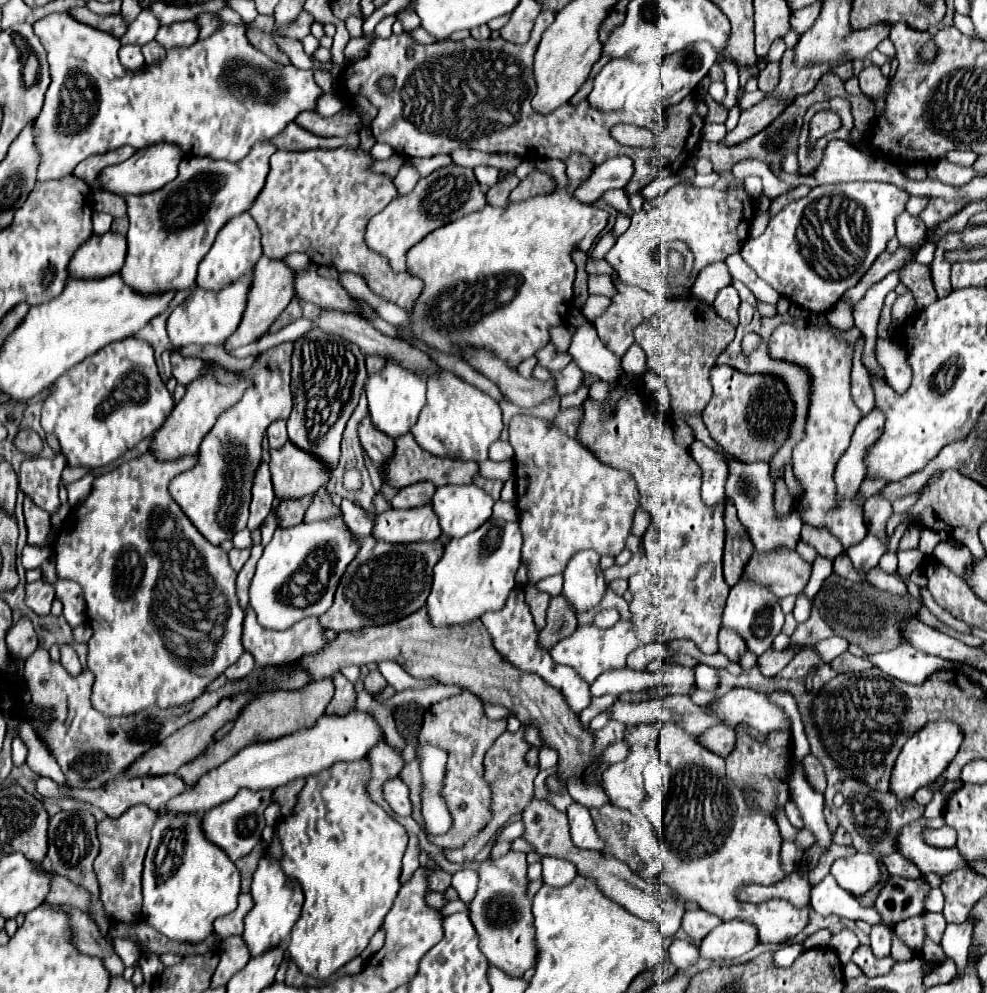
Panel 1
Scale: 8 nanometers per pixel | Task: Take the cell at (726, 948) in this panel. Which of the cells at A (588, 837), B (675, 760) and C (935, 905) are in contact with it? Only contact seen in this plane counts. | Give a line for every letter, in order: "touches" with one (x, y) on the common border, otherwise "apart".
A: apart
B: touches (746, 921)
C: apart

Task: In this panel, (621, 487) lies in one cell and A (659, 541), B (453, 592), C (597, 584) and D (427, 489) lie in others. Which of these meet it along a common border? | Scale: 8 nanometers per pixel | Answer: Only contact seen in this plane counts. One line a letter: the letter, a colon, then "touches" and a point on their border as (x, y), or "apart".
A: touches (613, 467)
B: touches (522, 542)
C: touches (579, 551)
D: apart

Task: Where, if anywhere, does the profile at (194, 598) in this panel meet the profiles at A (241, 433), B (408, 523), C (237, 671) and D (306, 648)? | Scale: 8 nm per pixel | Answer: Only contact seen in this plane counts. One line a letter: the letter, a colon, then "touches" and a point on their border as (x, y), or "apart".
A: touches (182, 509)
B: apart
C: touches (233, 663)
D: touches (241, 631)

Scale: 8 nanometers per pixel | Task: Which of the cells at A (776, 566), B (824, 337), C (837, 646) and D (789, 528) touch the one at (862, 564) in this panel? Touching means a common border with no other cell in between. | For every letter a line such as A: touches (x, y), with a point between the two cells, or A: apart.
A: apart
B: touches (857, 543)
C: apart
D: apart

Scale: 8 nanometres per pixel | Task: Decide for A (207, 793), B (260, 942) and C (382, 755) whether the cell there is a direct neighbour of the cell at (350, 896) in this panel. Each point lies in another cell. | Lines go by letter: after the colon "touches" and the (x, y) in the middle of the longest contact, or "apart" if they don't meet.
A: touches (335, 763)
B: touches (302, 893)
C: touches (366, 790)

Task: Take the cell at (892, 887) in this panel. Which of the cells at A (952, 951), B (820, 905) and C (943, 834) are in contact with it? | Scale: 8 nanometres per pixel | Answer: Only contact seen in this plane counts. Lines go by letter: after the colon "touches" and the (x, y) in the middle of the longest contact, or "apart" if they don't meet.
A: apart
B: touches (879, 914)
C: apart

